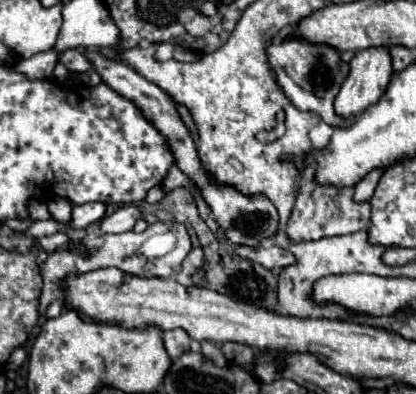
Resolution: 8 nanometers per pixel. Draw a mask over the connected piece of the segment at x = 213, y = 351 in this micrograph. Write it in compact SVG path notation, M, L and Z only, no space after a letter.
M209 341L201 342L202 353L205 357L208 357L212 361L214 361L215 365L218 367L224 367L227 365L227 360L219 348Z

